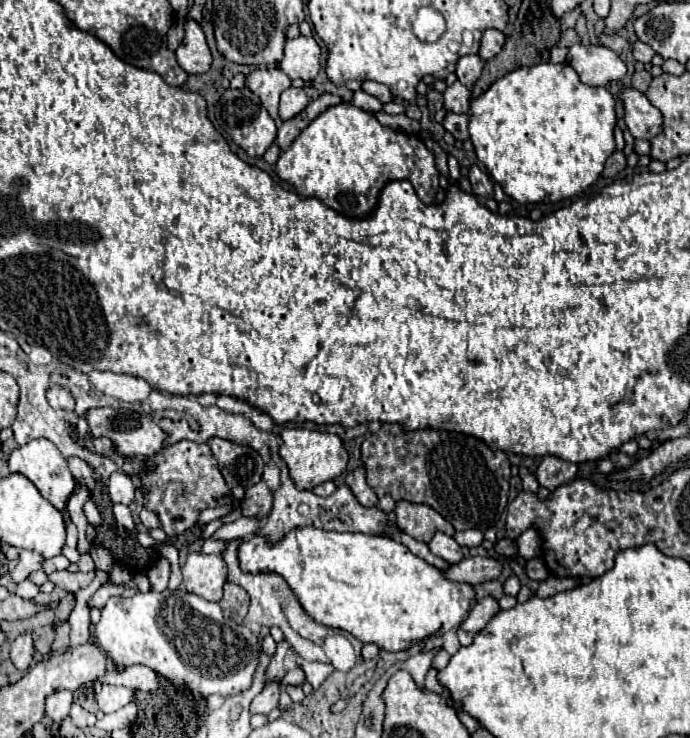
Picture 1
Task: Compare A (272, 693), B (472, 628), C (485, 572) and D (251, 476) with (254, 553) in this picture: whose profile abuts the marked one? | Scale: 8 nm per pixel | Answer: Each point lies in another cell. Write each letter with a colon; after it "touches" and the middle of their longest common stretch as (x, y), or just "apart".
A: apart
B: touches (468, 613)
C: touches (456, 580)
D: apart

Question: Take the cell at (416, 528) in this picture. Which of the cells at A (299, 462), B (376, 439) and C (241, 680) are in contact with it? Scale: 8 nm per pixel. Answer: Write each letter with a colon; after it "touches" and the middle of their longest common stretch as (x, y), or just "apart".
A: apart
B: touches (431, 508)
C: apart

